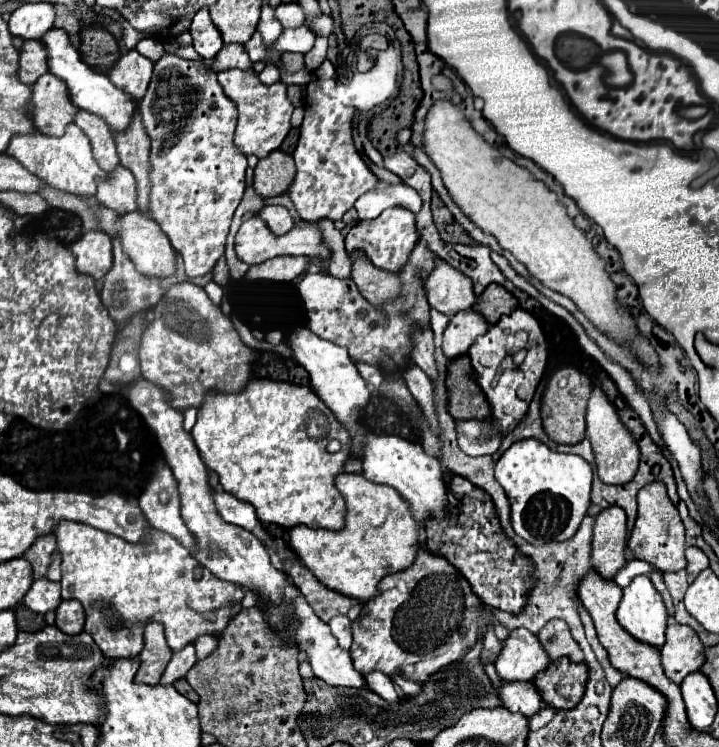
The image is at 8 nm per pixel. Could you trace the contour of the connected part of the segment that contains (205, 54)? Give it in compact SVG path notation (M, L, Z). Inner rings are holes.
M202 8L194 16L194 20L190 24L190 34L194 38L192 44L194 44L196 52L200 54L200 58L214 58L220 52L220 48L222 48L222 36L216 30L216 26L212 24L208 8Z

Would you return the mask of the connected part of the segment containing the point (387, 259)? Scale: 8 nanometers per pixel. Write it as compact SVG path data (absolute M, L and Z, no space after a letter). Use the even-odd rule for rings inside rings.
M388 208L380 218L370 220L370 222L358 222L350 234L346 236L346 250L348 254L354 252L364 252L364 256L376 266L386 272L400 272L402 266L410 260L410 254L418 242L416 234L416 222L414 214L406 208Z

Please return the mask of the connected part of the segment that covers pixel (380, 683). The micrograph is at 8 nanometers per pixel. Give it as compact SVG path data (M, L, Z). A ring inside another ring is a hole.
M374 670L374 674L366 674L366 680L368 680L370 690L374 690L380 698L384 698L384 700L388 700L388 702L398 700L398 694L396 694L396 690L394 690L394 682L392 682L390 676Z

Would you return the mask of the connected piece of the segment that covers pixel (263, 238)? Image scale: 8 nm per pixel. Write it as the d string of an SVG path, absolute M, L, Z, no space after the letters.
M252 216L250 220L242 222L242 226L236 234L236 254L248 266L266 262L266 260L276 258L276 256L306 256L310 260L310 264L316 264L320 260L330 260L332 250L324 244L322 228L318 224L304 226L304 228L296 226L296 236L274 236L272 230L258 216Z

